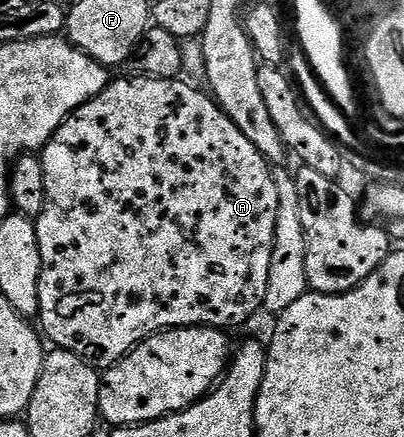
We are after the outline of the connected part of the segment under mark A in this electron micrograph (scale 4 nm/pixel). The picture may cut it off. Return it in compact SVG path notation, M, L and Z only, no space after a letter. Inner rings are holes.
M132 77L110 81L102 94L70 114L39 154L45 181L45 206L35 219L41 257L39 326L54 347L75 352L90 364L102 362L105 368L130 354L152 334L176 330L178 326L241 326L257 309L260 311L267 296L267 272L271 272L277 223L278 183L273 182L270 163L212 97L204 89L196 90L182 80Z

